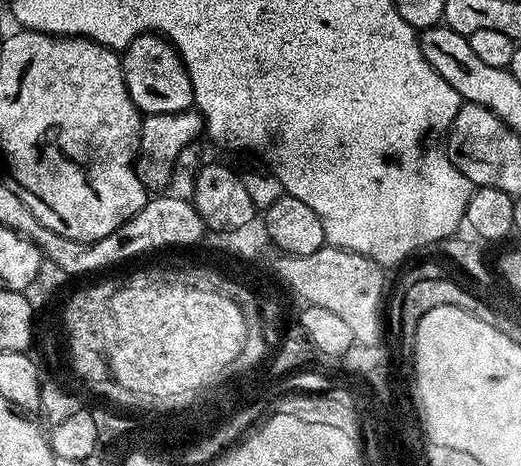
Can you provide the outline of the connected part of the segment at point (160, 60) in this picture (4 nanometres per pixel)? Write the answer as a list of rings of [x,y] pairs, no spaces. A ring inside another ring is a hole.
[[[149,33],[139,35],[122,52],[124,80],[126,89],[134,101],[134,105],[144,115],[158,113],[178,113],[189,110],[193,106],[192,82],[188,70],[175,47],[163,35]]]

